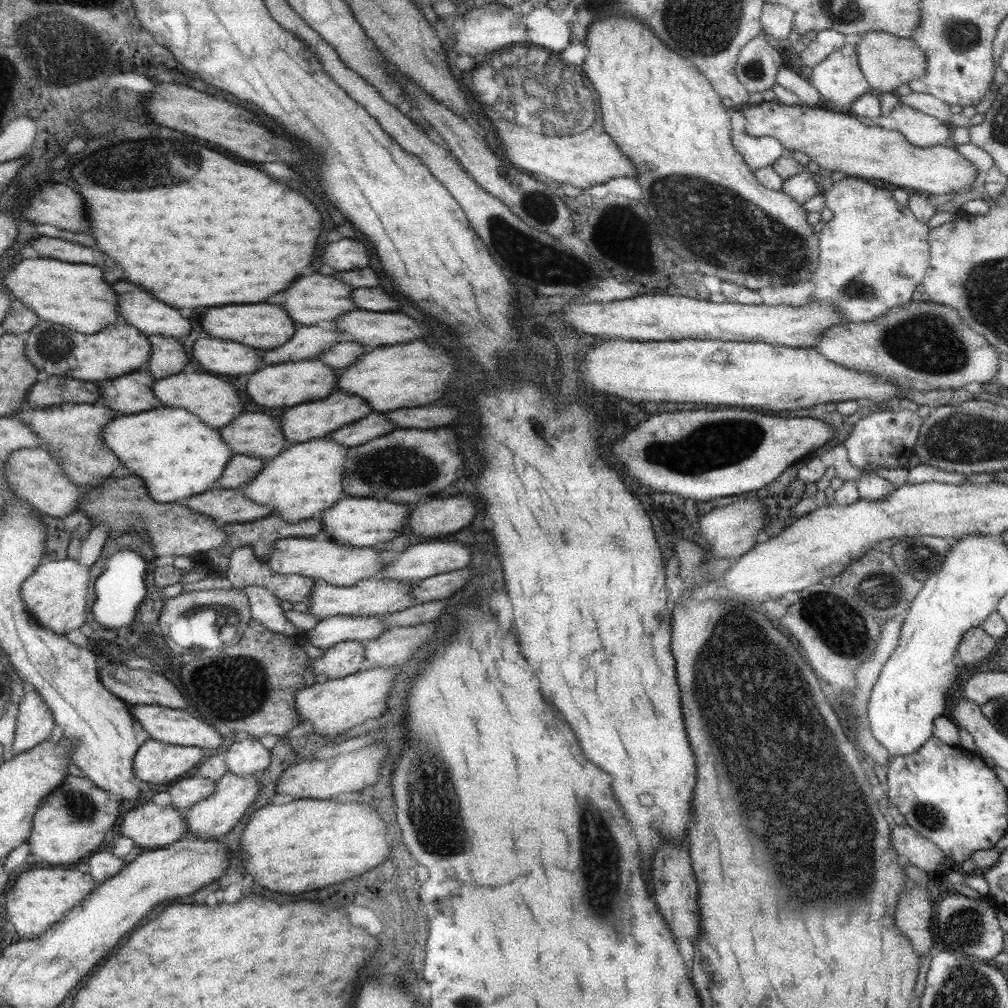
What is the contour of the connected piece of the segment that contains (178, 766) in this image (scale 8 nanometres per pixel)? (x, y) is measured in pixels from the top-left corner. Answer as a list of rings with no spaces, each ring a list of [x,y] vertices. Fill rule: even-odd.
[[[147,739],[132,758],[134,779],[161,785],[171,783],[191,770],[201,760],[203,752],[196,746],[173,746]]]

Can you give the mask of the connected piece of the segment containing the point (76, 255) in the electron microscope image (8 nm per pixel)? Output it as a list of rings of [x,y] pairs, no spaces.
[[[37,235],[33,240],[29,240],[28,248],[35,250],[39,258],[55,258],[61,262],[75,262],[75,264],[91,264],[99,266],[103,270],[103,280],[107,284],[119,280],[119,270],[115,270],[115,264],[105,256],[99,254],[97,250],[91,250],[81,244],[71,244],[57,237],[47,237]]]

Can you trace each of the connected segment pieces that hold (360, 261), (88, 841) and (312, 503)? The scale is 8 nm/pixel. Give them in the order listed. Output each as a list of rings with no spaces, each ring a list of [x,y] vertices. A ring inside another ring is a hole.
[[[337,240],[327,242],[321,250],[321,260],[335,268],[335,270],[351,270],[351,268],[363,268],[369,264],[369,252],[367,244],[363,240]]]
[[[67,774],[45,798],[39,802],[37,810],[31,819],[31,828],[28,838],[25,840],[29,845],[29,852],[32,858],[39,858],[40,862],[49,864],[71,864],[80,862],[98,850],[97,846],[103,842],[103,832],[111,830],[113,822],[117,820],[119,808],[115,798],[104,790],[97,788],[88,778],[77,777]]]
[[[325,437],[289,444],[279,454],[263,458],[259,472],[237,489],[251,502],[270,506],[271,514],[276,513],[285,522],[318,517],[322,510],[345,496],[341,474],[347,449],[347,446],[340,446]]]

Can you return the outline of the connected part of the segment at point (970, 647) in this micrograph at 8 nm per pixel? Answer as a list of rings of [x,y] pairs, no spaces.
[[[980,627],[967,630],[953,657],[955,664],[972,665],[979,660],[986,660],[996,649],[995,640],[996,638],[989,637]]]

